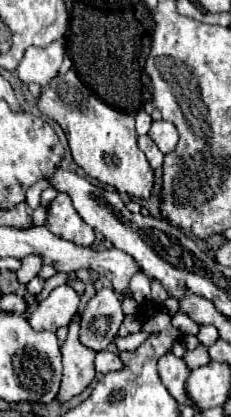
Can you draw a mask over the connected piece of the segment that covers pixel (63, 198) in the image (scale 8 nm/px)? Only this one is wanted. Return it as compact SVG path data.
M59 192L53 204L49 206L47 228L55 232L55 236L63 236L65 240L71 240L75 244L91 246L95 240L93 228L77 214L77 210L71 204L69 194L65 192Z

